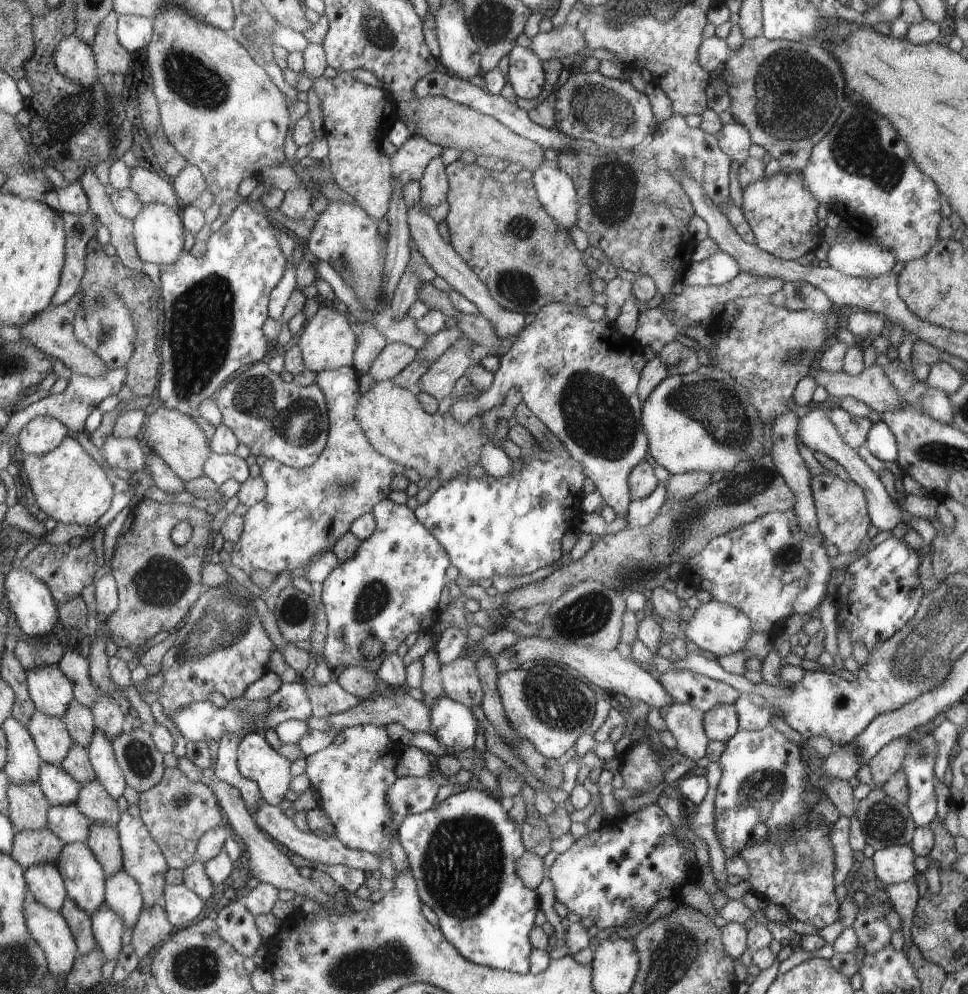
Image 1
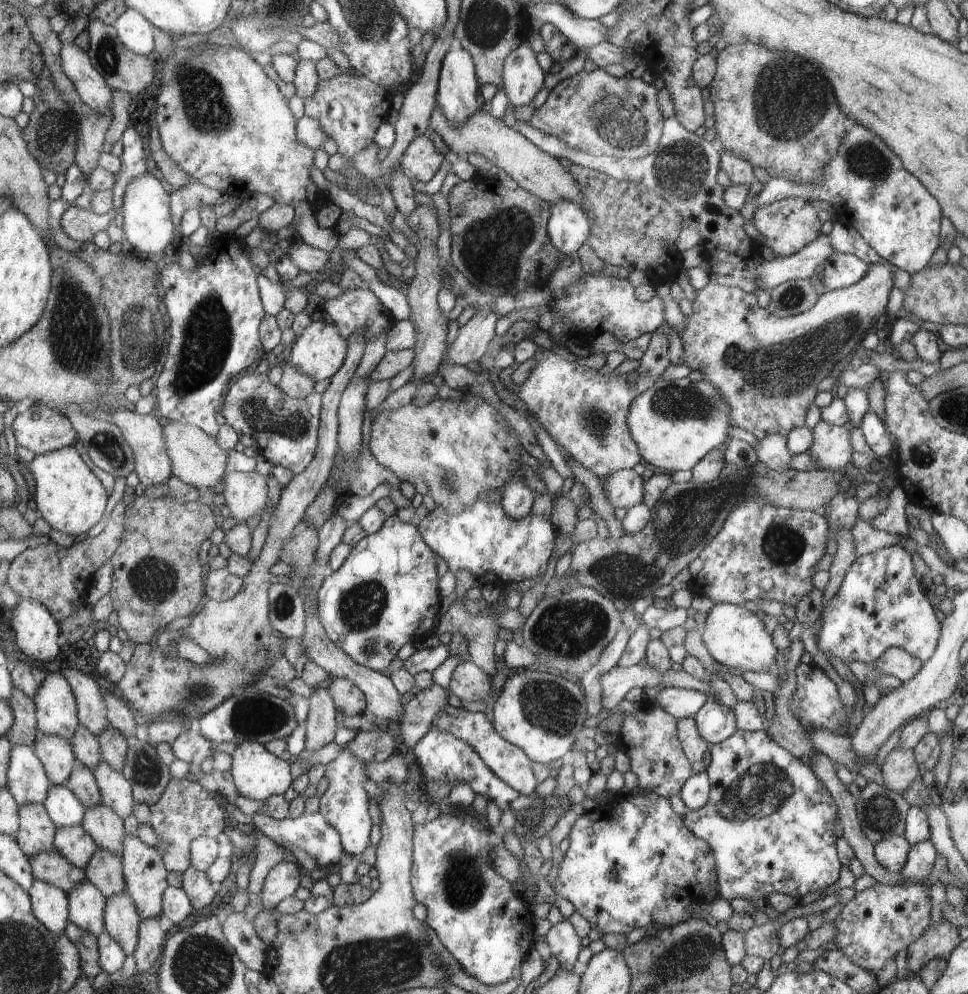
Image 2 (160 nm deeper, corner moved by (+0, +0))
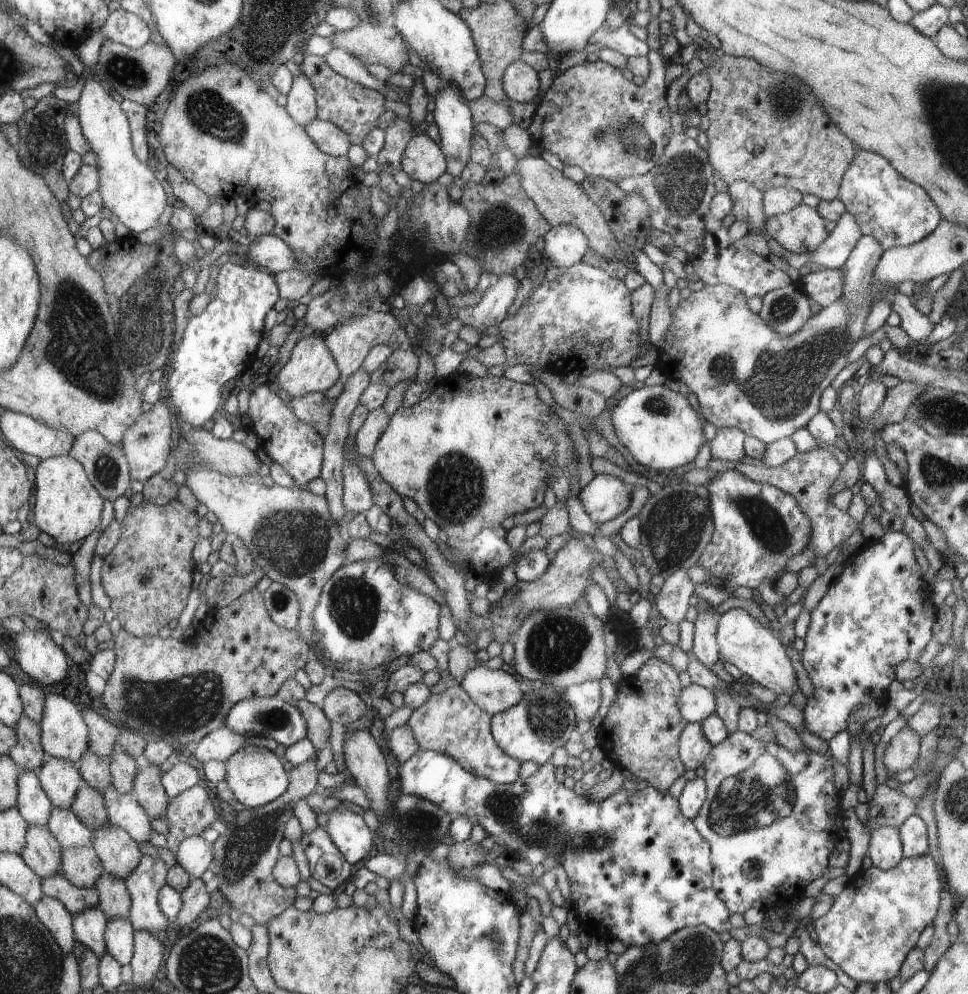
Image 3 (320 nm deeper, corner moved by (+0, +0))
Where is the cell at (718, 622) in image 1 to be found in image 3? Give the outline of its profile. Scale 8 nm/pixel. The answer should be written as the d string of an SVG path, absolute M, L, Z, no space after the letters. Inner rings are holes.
M732 608L721 614L717 626L717 641L723 660L732 663L754 683L758 683L777 695L794 694L798 690L796 670L786 654L786 648L774 634L762 628L758 620L752 618L745 609Z

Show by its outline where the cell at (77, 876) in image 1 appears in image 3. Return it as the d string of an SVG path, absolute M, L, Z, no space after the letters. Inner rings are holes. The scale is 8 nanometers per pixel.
M98 906L86 909L73 916L74 933L78 942L89 948L99 958L107 952L106 930L108 925L107 915Z

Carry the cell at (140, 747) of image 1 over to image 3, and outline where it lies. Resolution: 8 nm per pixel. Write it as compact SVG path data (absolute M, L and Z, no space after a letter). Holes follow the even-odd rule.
M142 759L140 762L131 795L140 803L140 806L151 819L166 817L169 796L161 783L161 769L144 763Z

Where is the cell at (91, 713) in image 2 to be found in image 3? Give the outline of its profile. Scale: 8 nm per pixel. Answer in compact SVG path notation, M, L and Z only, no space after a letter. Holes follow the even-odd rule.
M92 709L82 711L84 722L88 725L90 742L89 750L101 759L110 760L114 747L118 745L120 728L110 723Z

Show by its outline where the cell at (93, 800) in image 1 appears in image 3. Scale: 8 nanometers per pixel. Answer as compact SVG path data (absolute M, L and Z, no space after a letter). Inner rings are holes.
M108 824L93 831L92 848L96 851L104 872L124 882L143 857L138 843L125 830Z

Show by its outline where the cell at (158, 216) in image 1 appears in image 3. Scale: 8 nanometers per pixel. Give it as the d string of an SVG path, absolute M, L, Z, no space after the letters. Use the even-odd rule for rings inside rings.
M89 76L77 105L82 134L91 151L98 156L95 166L99 170L98 192L103 200L103 208L111 218L122 222L131 235L156 226L168 200L162 184L154 177L147 161L136 156L130 119L124 112L122 103L108 94L108 88Z

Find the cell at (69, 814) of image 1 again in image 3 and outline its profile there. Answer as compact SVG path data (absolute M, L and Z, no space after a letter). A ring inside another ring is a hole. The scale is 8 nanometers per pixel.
M93 848L63 849L62 874L74 886L91 889L103 874L104 867Z

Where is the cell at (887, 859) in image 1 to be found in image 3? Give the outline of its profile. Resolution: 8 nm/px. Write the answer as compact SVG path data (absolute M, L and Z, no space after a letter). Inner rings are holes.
M893 826L872 829L867 853L874 867L888 870L898 866L904 858L899 830Z

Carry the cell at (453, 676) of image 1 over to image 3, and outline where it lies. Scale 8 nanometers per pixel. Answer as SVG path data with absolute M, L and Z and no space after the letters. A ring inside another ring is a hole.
M481 659L464 675L460 685L491 717L516 706L526 694L512 674L504 669L486 669Z

